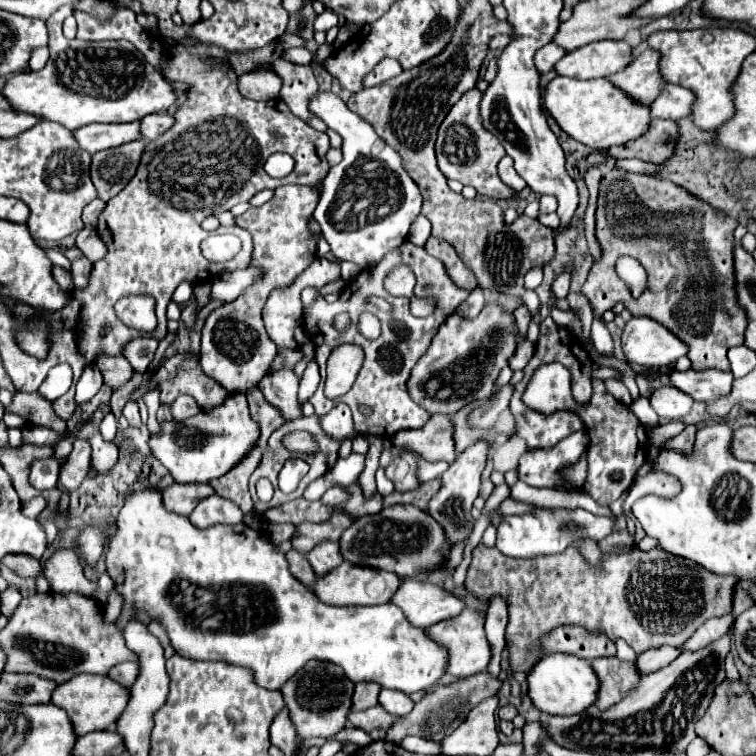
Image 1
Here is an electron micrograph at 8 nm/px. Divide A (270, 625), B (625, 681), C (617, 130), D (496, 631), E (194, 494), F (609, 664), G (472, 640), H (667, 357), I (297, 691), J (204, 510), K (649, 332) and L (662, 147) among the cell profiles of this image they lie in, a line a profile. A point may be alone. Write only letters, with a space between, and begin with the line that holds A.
A
B F
C
D
E
G
H K
I
J
L

